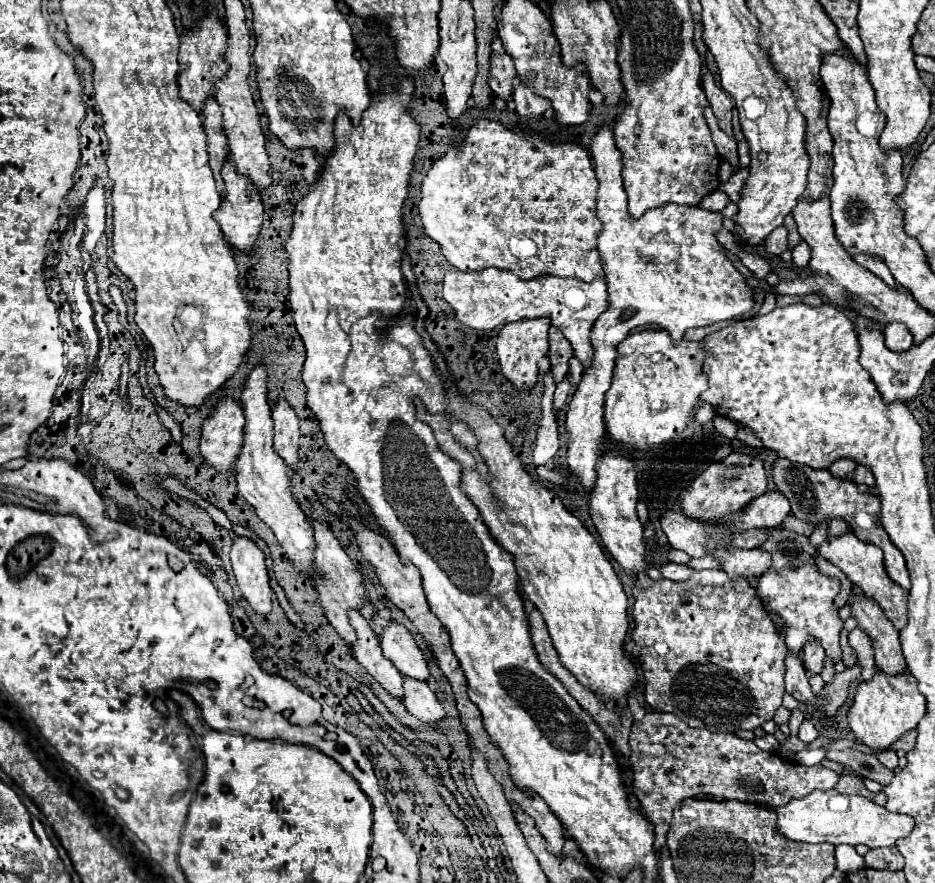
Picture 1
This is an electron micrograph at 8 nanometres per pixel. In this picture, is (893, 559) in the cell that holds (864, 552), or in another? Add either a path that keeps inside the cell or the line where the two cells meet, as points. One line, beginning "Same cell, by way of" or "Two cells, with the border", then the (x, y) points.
Two cells, with the border (850, 530), (854, 532), (854, 535), (860, 541), (877, 545), (883, 551), (884, 565), (888, 577), (902, 589), (907, 590)

